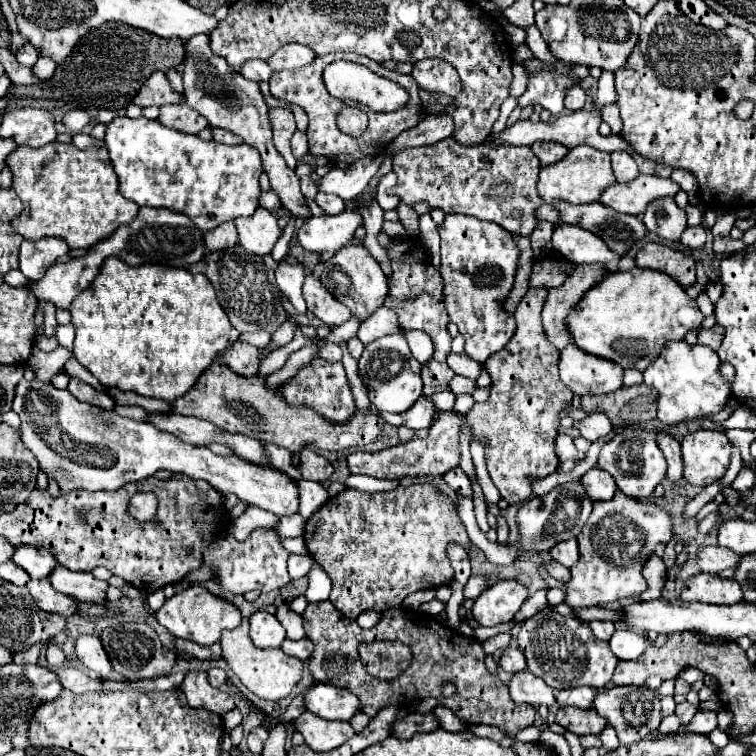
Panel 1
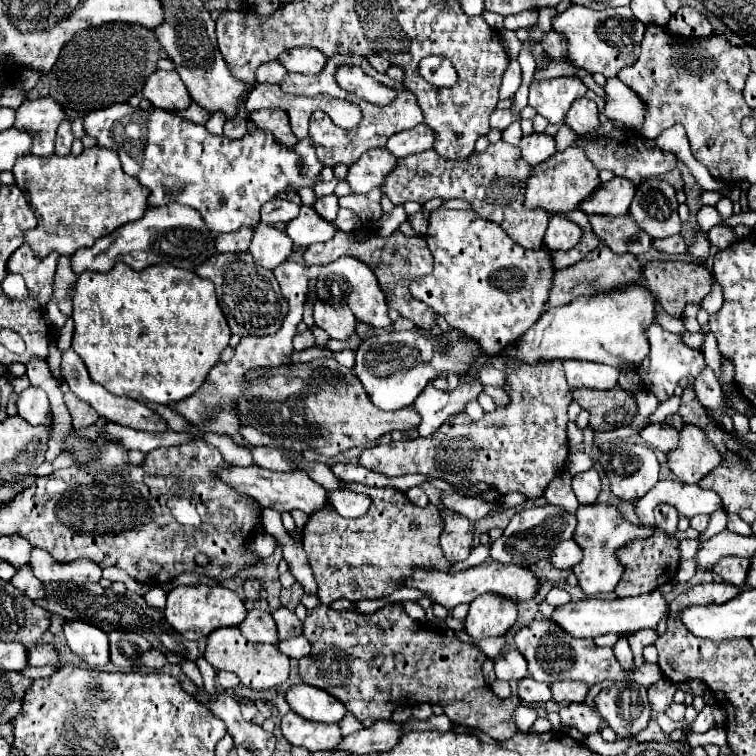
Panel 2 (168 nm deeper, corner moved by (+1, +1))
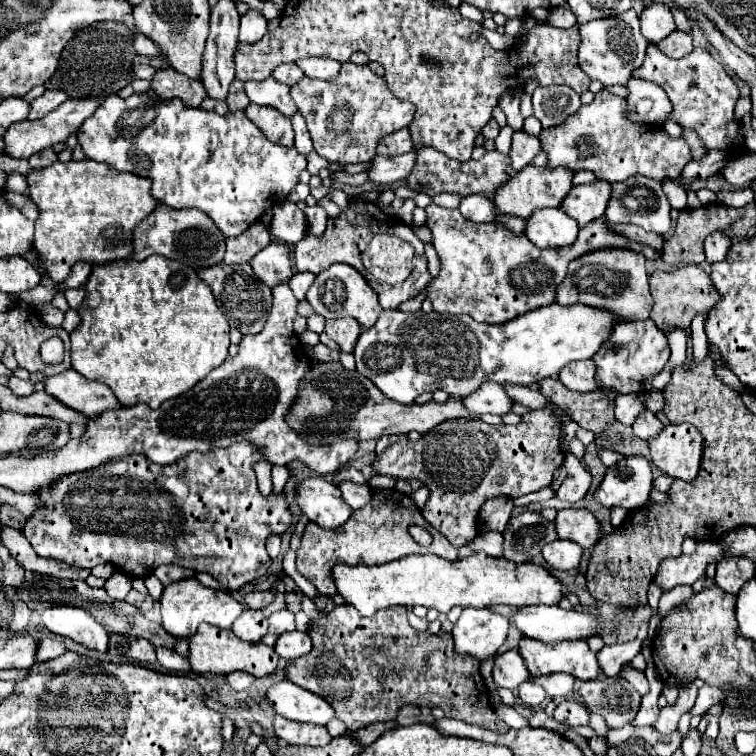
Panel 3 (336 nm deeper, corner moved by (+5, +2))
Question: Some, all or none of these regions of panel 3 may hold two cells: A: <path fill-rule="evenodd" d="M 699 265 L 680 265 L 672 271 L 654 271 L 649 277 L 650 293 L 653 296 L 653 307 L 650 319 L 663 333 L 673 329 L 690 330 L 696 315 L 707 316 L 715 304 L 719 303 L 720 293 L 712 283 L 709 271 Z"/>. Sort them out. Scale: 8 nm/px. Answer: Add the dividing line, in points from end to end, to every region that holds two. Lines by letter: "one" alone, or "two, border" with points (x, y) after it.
A: one

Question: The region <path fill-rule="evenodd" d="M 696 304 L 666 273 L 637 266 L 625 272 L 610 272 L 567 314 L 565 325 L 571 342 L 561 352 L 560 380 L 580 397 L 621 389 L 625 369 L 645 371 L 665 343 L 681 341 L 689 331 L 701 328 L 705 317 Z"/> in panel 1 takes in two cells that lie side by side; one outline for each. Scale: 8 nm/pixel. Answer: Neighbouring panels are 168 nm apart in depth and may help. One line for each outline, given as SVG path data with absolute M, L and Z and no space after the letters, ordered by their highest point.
M635 266L625 272L610 272L600 284L586 291L574 309L567 314L565 325L571 342L585 353L600 357L600 360L612 361L613 364L620 365L620 368L643 372L656 360L665 343L681 341L689 331L701 328L705 317L696 304L696 300L689 297L686 290L666 273Z
M573 342L562 350L559 361L560 380L580 397L601 396L621 389L624 370L612 361L585 353Z

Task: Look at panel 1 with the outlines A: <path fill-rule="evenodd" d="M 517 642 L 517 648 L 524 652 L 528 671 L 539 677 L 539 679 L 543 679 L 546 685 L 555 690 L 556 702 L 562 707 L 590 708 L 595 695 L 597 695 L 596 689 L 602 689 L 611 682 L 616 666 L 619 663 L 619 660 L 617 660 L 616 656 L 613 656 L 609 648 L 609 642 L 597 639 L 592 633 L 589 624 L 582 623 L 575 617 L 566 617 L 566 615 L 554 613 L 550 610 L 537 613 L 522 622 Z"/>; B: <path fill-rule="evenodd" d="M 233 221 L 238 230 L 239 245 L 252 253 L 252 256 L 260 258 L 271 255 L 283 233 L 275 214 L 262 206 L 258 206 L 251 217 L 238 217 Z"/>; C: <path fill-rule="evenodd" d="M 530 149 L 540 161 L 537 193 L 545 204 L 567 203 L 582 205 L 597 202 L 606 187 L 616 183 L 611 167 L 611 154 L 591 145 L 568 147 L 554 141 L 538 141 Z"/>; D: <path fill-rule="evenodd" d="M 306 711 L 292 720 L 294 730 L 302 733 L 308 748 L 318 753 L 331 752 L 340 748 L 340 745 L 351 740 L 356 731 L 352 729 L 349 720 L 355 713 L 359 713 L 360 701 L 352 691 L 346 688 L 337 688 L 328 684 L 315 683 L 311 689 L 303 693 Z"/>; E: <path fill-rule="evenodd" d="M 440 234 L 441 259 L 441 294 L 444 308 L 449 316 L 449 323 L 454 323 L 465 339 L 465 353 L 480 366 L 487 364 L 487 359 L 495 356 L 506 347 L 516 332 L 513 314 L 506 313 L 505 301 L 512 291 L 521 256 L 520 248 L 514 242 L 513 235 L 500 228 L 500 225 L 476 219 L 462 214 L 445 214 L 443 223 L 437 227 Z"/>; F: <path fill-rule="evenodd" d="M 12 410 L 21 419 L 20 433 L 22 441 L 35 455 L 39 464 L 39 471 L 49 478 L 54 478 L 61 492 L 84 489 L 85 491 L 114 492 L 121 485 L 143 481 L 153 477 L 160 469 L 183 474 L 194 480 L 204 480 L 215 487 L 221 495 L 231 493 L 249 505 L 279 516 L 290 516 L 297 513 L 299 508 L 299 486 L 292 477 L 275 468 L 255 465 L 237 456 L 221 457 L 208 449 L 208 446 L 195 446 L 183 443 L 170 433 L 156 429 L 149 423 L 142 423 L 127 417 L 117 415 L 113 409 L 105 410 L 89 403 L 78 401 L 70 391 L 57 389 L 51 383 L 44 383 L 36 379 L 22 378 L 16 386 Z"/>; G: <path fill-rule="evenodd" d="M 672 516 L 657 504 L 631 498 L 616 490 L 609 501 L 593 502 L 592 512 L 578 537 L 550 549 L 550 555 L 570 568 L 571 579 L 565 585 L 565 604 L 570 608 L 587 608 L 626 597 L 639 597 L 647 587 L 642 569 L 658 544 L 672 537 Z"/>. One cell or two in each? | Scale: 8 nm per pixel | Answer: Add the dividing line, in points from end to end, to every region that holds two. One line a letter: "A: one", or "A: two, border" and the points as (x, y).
A: two, border (555, 690), (582, 685), (592, 687), (595, 690)
B: one
C: two, border (568, 150), (557, 161), (541, 166)
D: two, border (306, 710), (323, 718), (348, 721)
E: one
F: one
G: two, border (575, 537), (578, 558), (570, 568)

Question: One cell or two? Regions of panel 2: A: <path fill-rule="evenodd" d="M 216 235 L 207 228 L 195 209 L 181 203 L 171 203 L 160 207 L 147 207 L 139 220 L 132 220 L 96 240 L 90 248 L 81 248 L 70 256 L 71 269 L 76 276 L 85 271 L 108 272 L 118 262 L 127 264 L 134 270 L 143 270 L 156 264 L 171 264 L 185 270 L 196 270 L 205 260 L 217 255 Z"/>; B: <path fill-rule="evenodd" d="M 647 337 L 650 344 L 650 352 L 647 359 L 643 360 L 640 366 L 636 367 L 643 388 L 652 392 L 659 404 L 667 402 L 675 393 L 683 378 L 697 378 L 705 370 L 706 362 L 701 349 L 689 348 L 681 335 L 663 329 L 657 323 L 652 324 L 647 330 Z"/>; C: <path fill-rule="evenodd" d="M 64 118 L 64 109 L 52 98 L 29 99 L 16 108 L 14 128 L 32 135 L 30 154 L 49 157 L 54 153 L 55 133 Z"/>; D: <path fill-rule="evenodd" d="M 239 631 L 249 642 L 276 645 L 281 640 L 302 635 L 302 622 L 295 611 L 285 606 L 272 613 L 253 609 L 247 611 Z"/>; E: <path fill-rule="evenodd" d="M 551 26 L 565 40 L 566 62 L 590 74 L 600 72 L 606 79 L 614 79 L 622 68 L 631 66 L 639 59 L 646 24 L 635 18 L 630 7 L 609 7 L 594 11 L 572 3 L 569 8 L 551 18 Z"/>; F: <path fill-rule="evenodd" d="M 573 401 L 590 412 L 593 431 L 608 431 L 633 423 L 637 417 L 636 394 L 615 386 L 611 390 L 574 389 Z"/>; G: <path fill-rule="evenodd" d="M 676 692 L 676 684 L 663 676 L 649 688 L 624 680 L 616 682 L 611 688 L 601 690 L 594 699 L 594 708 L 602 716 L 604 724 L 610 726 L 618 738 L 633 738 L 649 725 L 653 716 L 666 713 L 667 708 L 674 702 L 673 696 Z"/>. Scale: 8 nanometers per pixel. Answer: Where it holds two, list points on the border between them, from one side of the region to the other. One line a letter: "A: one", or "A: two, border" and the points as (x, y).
A: one
B: one
C: one
D: two, border (272, 613), (276, 627), (279, 641)
E: one
F: one
G: two, border (648, 688), (647, 699), (653, 715)

